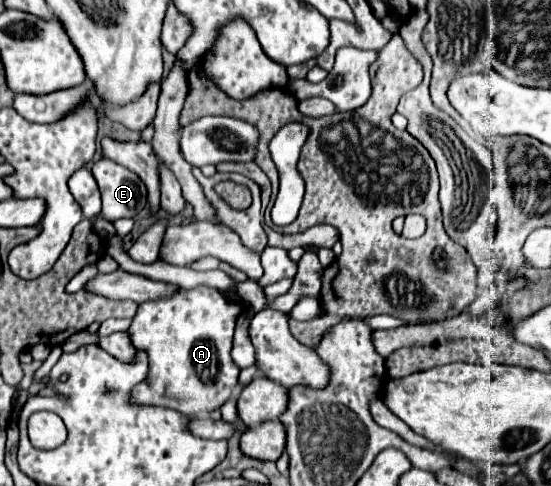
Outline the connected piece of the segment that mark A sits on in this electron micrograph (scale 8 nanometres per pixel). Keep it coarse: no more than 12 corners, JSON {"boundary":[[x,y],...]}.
{"boundary":[[218,289],[142,303],[128,333],[150,367],[134,399],[220,409],[242,303]]}

